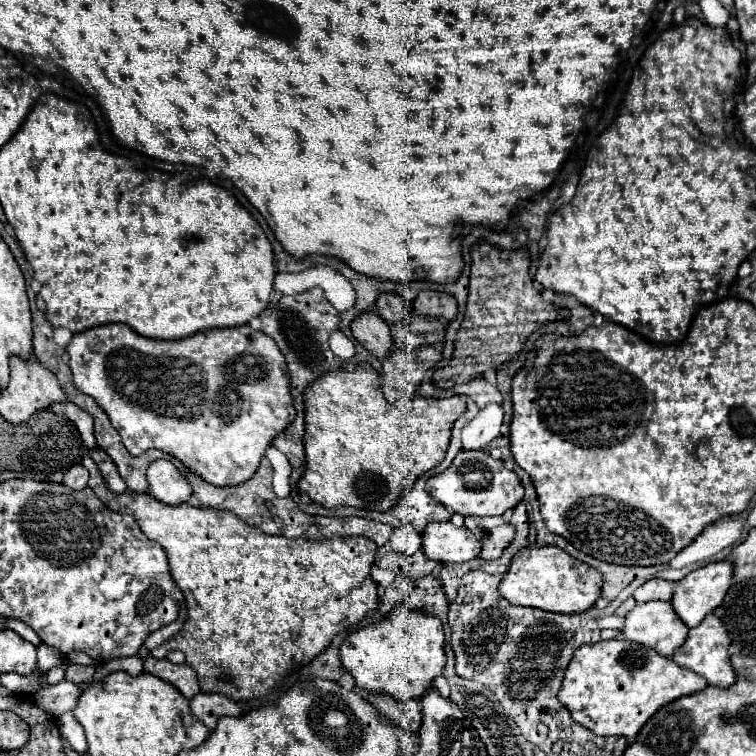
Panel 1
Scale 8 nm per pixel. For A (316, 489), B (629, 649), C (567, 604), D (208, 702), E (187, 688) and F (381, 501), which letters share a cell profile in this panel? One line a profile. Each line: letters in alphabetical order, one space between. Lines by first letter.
A F
B
C
D
E

